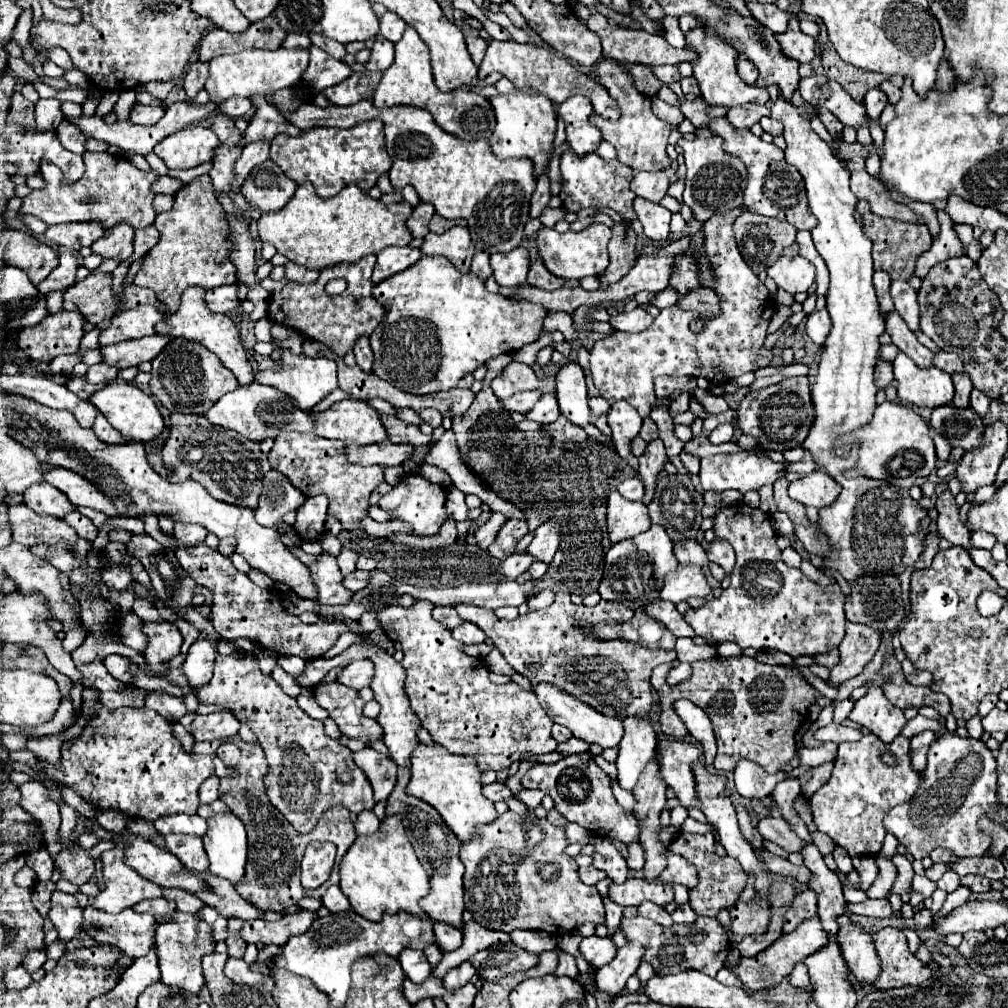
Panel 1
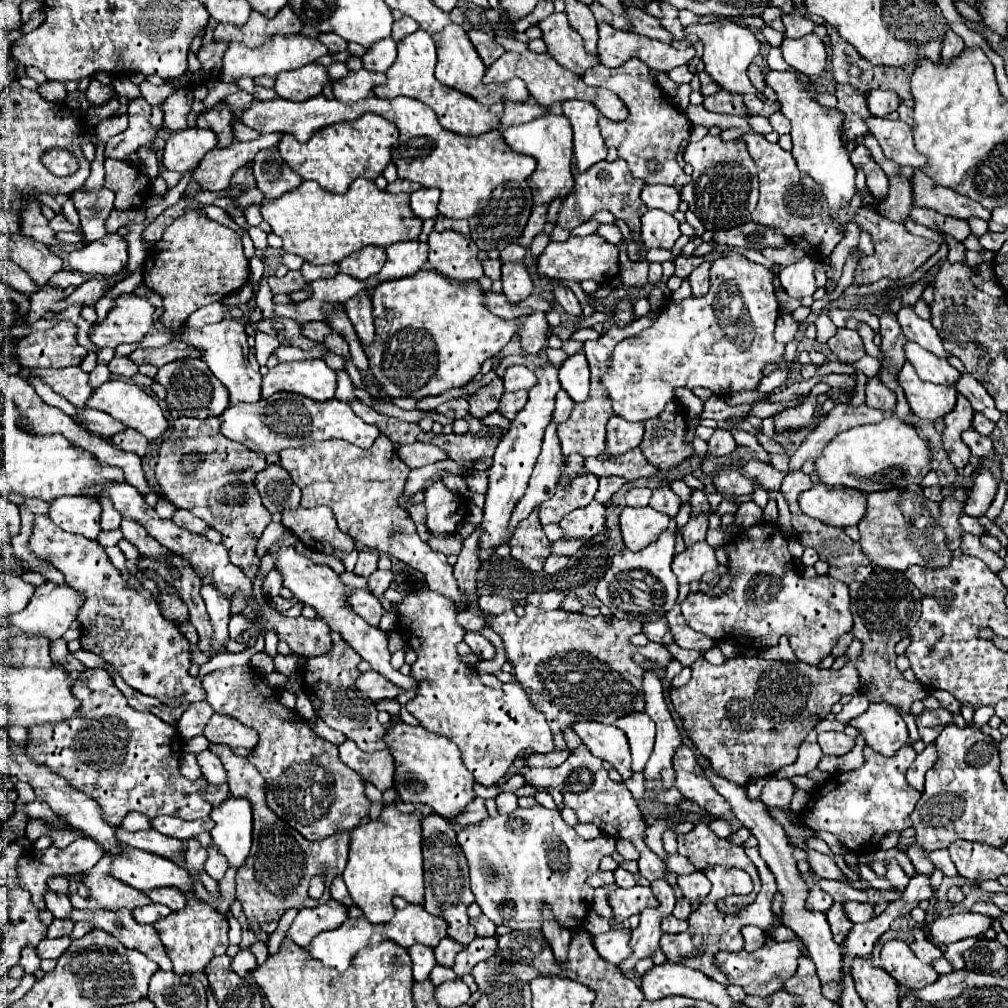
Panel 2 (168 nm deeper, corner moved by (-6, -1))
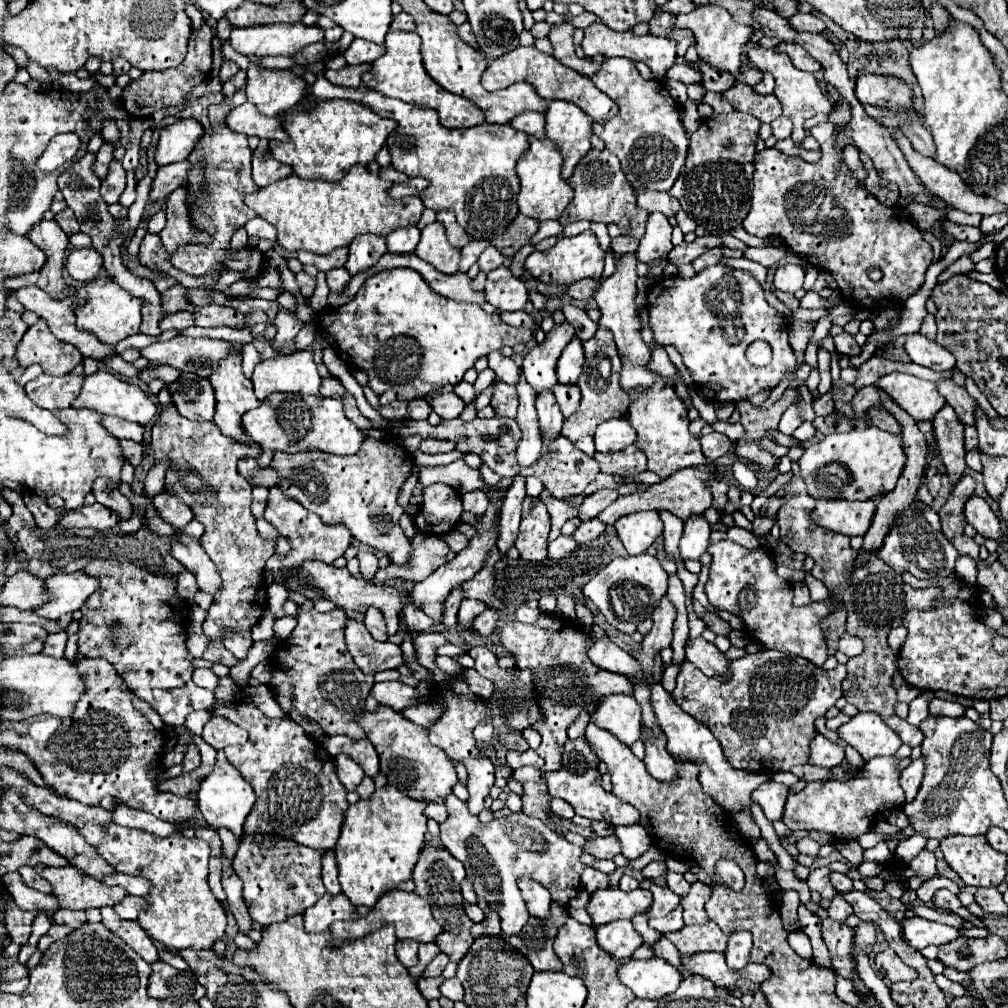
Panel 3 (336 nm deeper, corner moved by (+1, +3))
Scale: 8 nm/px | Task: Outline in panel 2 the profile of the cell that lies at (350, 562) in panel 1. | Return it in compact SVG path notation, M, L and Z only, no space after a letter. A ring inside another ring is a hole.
M363 550L363 552L359 552L359 560L355 564L353 574L357 574L357 576L373 574L377 570L377 558L379 558L377 550Z

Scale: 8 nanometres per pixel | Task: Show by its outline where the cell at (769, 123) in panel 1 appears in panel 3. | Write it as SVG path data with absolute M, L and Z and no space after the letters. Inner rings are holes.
M780 116L780 118L776 118L776 120L772 122L772 136L774 136L776 140L784 140L784 138L788 138L790 134L792 134L792 120L790 120L790 118Z

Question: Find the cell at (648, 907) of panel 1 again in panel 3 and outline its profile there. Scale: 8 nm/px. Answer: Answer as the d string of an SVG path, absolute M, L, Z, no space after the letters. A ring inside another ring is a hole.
M674 908L668 916L664 918L652 918L650 920L650 928L654 928L656 932L660 934L666 934L666 932L678 932L684 928L684 922L682 922L682 908Z

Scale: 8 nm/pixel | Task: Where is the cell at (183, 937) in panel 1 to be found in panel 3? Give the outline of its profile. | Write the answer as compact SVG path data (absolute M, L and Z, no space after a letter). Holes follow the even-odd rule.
M110 822L102 842L98 844L98 852L108 864L114 864L116 870L150 880L152 886L144 898L146 912L138 916L138 922L146 934L154 940L160 940L166 950L208 950L212 948L214 940L224 936L226 914L206 882L210 846L204 840L184 838L180 832L158 838L142 830L124 828Z

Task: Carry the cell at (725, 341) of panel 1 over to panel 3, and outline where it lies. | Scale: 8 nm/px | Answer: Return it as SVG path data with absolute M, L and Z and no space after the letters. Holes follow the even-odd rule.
M716 264L710 266L692 278L660 278L648 292L648 312L650 326L654 332L654 342L660 346L674 346L684 360L694 384L704 392L704 396L712 402L738 402L756 392L762 392L770 386L776 386L788 368L796 366L794 352L788 344L788 322L780 318L780 314L766 302L764 290L756 282L750 272L732 270L730 266ZM754 340L766 340L772 346L772 362L770 366L758 368L748 364L746 348Z

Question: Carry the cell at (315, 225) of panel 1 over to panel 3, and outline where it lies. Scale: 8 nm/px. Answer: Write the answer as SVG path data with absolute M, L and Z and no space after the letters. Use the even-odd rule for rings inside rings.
M356 164L338 182L306 180L290 174L288 178L246 196L244 202L258 216L276 226L278 244L288 252L308 250L314 254L328 254L336 248L348 246L360 234L386 236L400 226L418 224L424 212L422 200L418 196L390 198L390 186L388 180L372 174L366 166Z

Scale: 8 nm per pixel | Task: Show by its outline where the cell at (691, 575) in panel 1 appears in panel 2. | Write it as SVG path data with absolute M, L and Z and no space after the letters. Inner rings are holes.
M699 542L693 548L681 552L673 560L673 572L679 584L701 582L703 574L715 570L719 566L715 558L715 550L707 542Z

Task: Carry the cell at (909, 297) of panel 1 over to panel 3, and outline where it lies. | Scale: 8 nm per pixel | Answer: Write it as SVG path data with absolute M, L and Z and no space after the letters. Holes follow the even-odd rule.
M920 334L906 336L906 352L914 364L926 366L930 370L952 370L956 364L954 356L946 348Z

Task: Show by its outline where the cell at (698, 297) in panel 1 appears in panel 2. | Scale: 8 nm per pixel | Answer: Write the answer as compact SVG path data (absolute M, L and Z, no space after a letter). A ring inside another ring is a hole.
M703 262L687 276L693 296L705 296L705 292L709 290L709 268L711 268L711 262Z

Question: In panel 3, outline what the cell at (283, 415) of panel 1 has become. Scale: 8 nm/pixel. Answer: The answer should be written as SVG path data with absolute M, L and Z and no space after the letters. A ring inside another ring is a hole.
M276 392L266 398L260 408L250 410L242 418L244 430L262 450L282 450L282 452L304 452L318 448L322 452L346 456L358 452L366 436L344 416L342 402L322 396L304 394L284 394Z

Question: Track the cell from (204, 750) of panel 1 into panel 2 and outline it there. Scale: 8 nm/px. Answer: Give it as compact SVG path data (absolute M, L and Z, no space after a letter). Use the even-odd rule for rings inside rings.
M209 744L209 750L219 756L227 770L229 778L229 792L235 798L247 798L253 808L253 846L251 854L247 856L245 864L237 870L237 900L243 906L243 912L249 920L263 924L269 920L279 920L287 908L307 908L307 906L319 906L331 900L329 886L335 878L343 874L343 868L347 864L347 852L349 852L349 840L351 832L335 832L333 836L327 836L319 842L305 840L299 832L295 832L285 820L281 820L265 802L265 780L249 764L245 756L237 756L229 746L225 744ZM321 866L329 866L327 878L325 878L325 898L321 900L309 900L307 886L309 880L321 870Z

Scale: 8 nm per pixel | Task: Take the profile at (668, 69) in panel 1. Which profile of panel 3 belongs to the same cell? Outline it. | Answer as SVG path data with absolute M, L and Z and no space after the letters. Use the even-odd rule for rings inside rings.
M684 62L684 64L674 64L674 66L668 70L666 78L678 80L678 82L684 82L684 84L700 84L700 82L702 82L700 70L696 70L694 66L690 66L690 64L686 64L686 62Z

